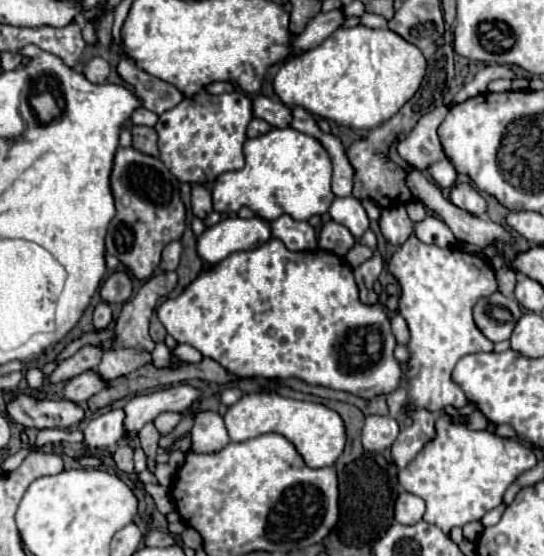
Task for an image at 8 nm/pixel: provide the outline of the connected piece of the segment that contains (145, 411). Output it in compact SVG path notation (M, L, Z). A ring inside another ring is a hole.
M177 385L171 389L155 391L149 395L133 397L125 407L125 433L129 439L135 439L145 423L151 423L157 415L165 411L183 413L199 397L199 391L189 385Z

